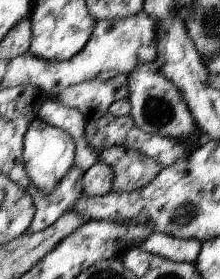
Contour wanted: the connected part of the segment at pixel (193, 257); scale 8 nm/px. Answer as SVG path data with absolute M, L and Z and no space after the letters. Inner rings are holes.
M153 232L141 246L131 245L127 250L139 247L152 255L175 262L196 263L202 243L195 239L177 238L173 235Z

